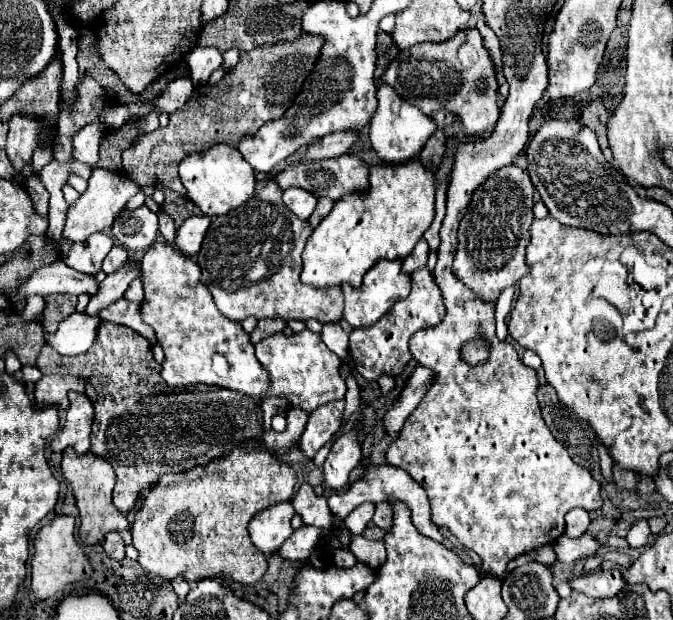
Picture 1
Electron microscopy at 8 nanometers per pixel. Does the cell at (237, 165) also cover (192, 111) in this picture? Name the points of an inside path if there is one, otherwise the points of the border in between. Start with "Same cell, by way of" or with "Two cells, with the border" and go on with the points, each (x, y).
Two cells, with the border (186, 197), (187, 189), (178, 175), (179, 164), (181, 160), (185, 159), (185, 156), (204, 152), (222, 143), (237, 147)

